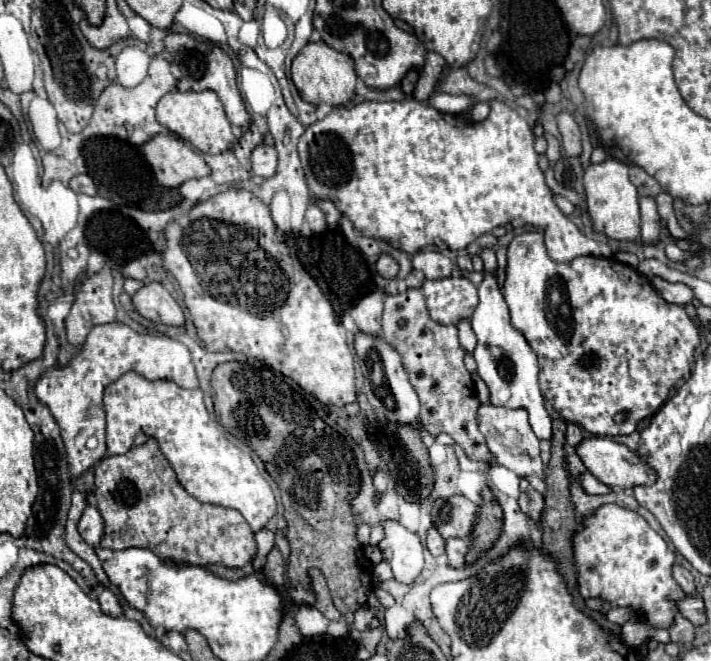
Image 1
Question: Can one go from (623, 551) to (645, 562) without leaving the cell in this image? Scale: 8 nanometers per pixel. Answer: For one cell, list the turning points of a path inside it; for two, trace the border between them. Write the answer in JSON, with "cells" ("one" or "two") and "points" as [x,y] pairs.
{"cells":"one","points":[[629,560]]}

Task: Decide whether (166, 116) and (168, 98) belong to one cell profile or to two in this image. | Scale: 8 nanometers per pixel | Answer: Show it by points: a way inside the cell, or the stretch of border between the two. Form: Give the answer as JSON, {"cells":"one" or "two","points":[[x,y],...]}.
{"cells":"one","points":[[165,107]]}

